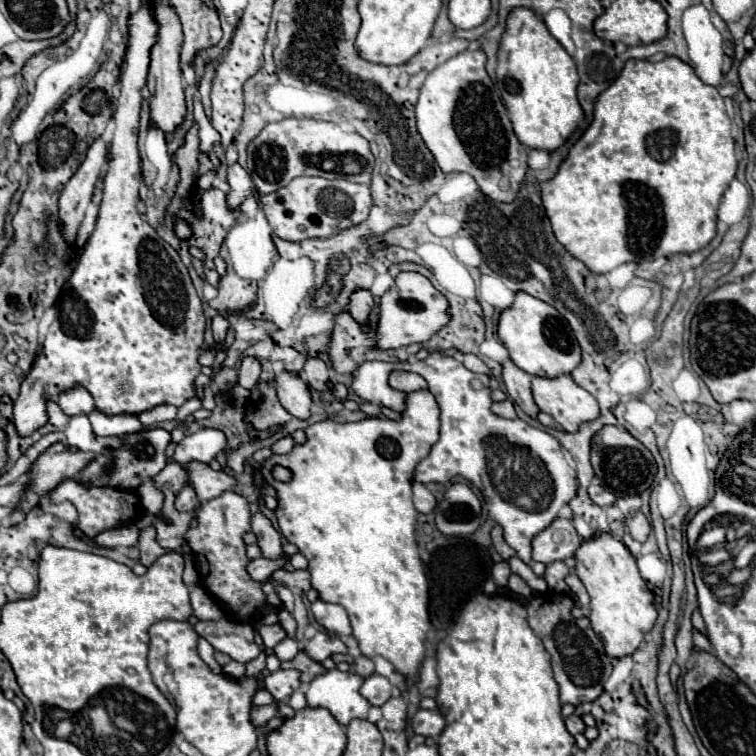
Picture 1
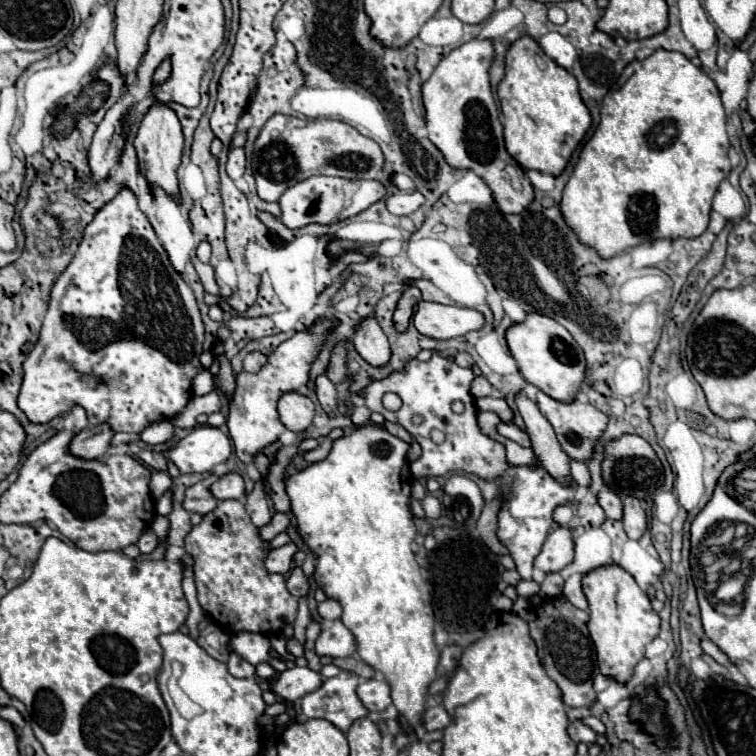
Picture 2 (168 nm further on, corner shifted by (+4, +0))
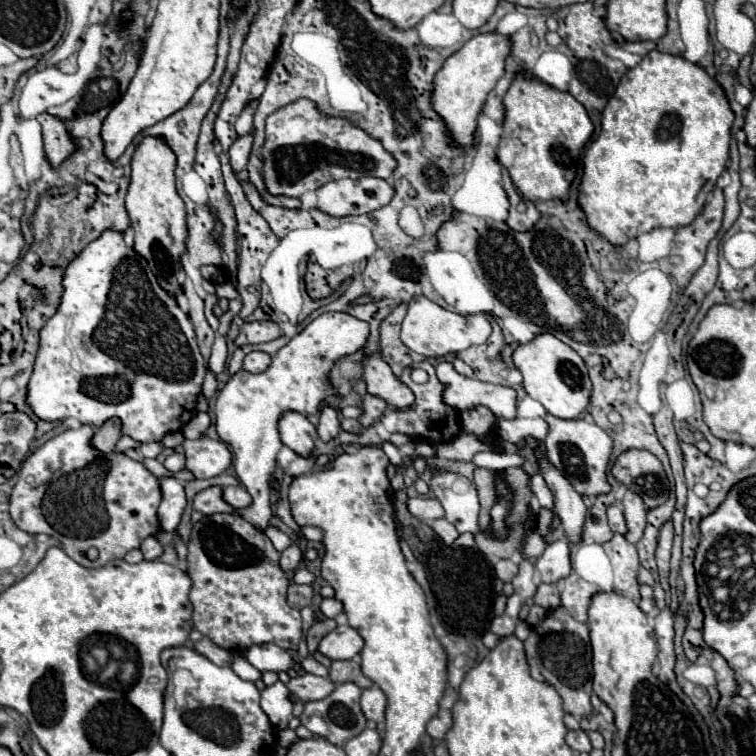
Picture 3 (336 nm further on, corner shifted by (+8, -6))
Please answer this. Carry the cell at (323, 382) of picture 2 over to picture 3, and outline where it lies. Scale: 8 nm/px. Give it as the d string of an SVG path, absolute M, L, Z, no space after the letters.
M325 405L319 415L321 415L321 417L319 417L317 433L319 433L319 437L321 437L323 441L329 441L329 439L333 439L333 437L339 433L339 427L341 427L341 425L339 425L339 417L337 417L337 411L335 411L333 407Z

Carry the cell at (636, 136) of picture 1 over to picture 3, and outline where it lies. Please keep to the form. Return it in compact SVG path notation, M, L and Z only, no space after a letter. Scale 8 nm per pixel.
M661 51L645 55L637 67L623 75L617 91L603 109L601 133L591 141L583 157L579 207L589 227L611 245L625 245L657 227L677 229L685 227L685 223L693 223L709 191L713 191L719 175L727 167L733 117L723 89L705 69L683 57Z

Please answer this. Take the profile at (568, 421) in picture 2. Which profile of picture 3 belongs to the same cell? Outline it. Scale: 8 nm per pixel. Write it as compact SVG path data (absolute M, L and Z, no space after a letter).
M553 415L543 417L549 425L549 433L545 437L545 449L549 461L563 471L563 475L571 481L577 493L581 495L601 495L609 491L607 483L607 463L611 455L613 441L611 437L589 419L559 419Z

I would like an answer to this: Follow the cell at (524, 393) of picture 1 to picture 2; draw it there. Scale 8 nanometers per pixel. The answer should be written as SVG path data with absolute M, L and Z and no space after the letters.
M523 393L517 395L517 407L519 413L525 421L525 431L531 439L531 447L535 457L539 459L541 467L563 487L569 487L573 483L573 477L569 473L569 457L565 457L553 427L549 425L549 421L541 415L539 407L529 401Z

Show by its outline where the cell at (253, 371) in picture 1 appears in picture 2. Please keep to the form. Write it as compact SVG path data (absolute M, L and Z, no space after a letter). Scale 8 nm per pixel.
M253 351L253 353L249 353L249 355L245 357L243 367L245 367L247 373L257 373L265 363L267 363L267 355L263 355L263 353L259 353L259 351Z

